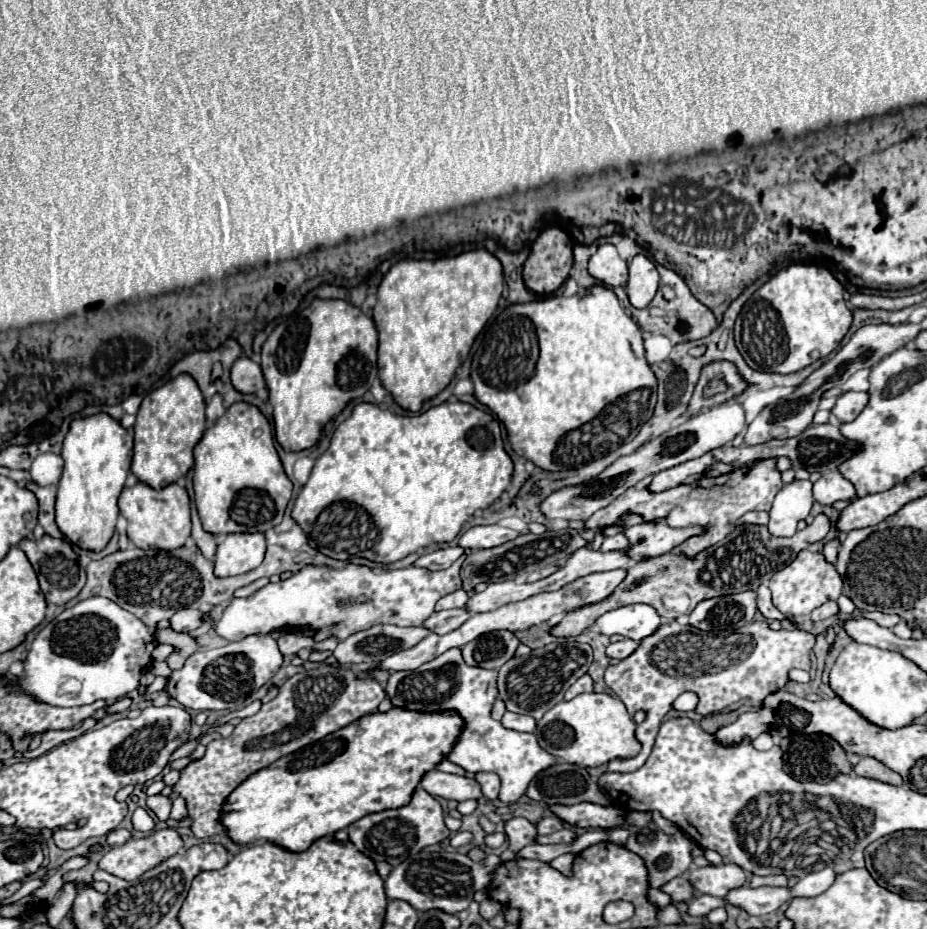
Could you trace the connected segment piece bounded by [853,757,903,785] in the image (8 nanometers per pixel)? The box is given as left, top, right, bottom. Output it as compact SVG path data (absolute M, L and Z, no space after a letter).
M863 757L855 767L853 771L861 777L871 777L871 779L877 779L877 781L883 781L883 783L891 783L891 785L901 785L901 775L897 775L895 771L891 771L889 767L885 767L881 761L877 759L871 759L871 757Z

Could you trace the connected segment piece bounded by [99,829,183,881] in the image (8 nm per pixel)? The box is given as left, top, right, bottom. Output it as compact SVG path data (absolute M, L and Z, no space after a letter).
M159 829L141 839L129 839L123 845L109 849L99 861L99 869L135 881L139 875L159 865L163 859L179 853L183 849L183 839L175 829Z

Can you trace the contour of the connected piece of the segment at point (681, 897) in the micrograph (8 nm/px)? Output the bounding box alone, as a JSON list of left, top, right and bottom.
[659,877,693,901]

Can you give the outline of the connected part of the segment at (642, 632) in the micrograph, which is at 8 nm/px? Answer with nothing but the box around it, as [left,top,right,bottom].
[593,605,661,641]

